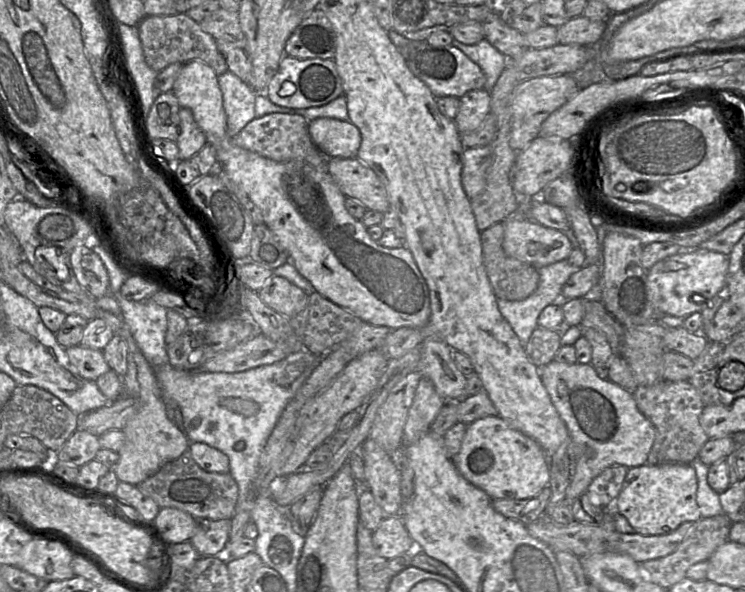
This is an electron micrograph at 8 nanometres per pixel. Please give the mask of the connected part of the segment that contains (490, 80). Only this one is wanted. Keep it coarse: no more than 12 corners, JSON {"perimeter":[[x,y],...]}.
{"perimeter":[[486,38],[472,45],[454,39],[459,48],[479,65],[490,92],[507,57]]}

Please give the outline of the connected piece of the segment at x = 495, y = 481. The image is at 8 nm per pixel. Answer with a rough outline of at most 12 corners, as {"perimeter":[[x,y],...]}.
{"perimeter":[[499,415],[451,459],[492,500],[549,487],[548,454]]}

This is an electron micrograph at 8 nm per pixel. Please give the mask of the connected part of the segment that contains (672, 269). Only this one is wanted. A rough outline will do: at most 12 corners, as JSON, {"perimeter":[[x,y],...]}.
{"perimeter":[[682,248],[648,270],[659,315],[684,319],[724,293],[727,255]]}

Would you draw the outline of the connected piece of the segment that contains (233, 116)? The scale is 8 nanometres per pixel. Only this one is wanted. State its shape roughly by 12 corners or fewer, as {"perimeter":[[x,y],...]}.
{"perimeter":[[230,70],[218,76],[233,138],[256,118],[257,92]]}

